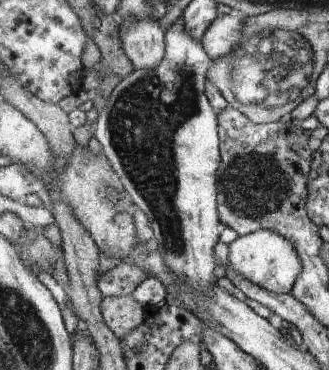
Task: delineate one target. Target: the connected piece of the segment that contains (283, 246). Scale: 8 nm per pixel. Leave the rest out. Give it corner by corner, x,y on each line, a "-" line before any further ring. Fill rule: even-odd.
258,229
248,235
240,235
229,246
229,255
225,259
237,272
277,294
293,294
304,270
304,260
292,240
273,229

